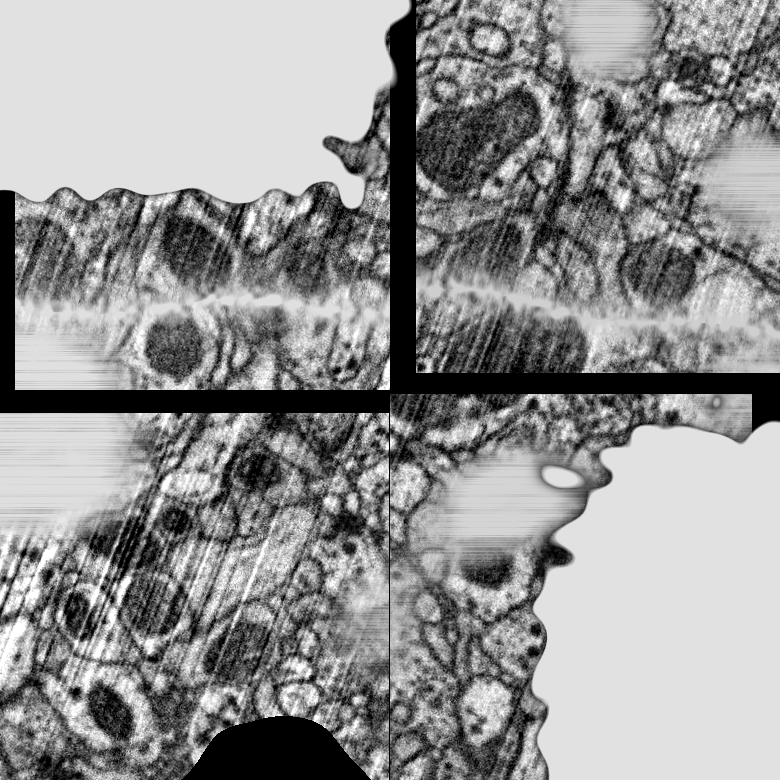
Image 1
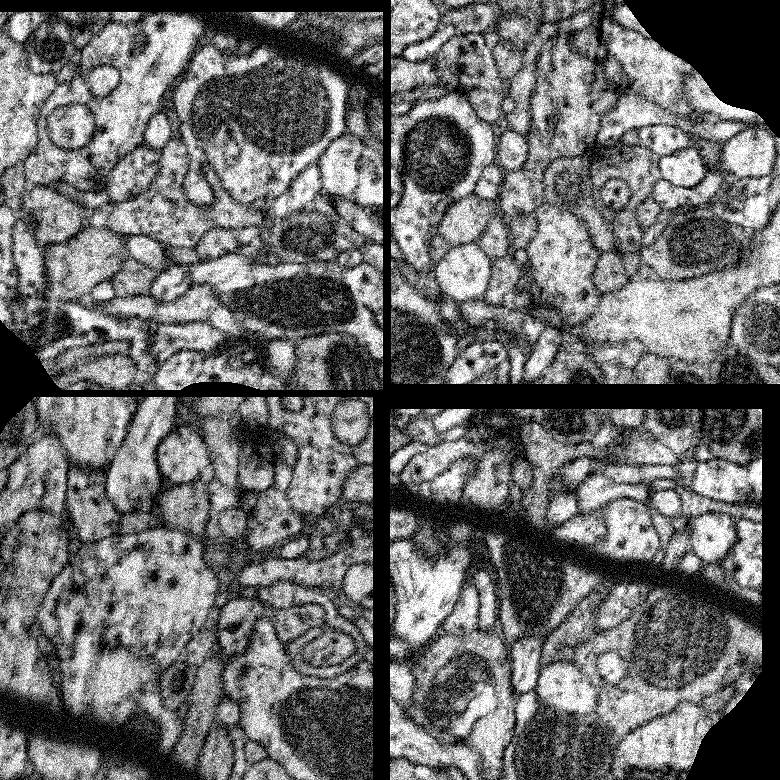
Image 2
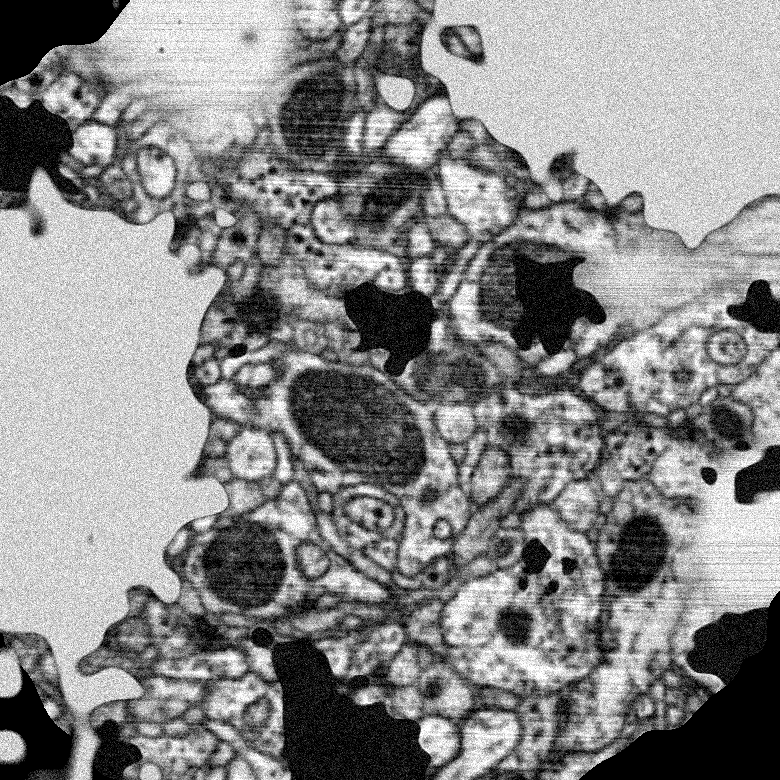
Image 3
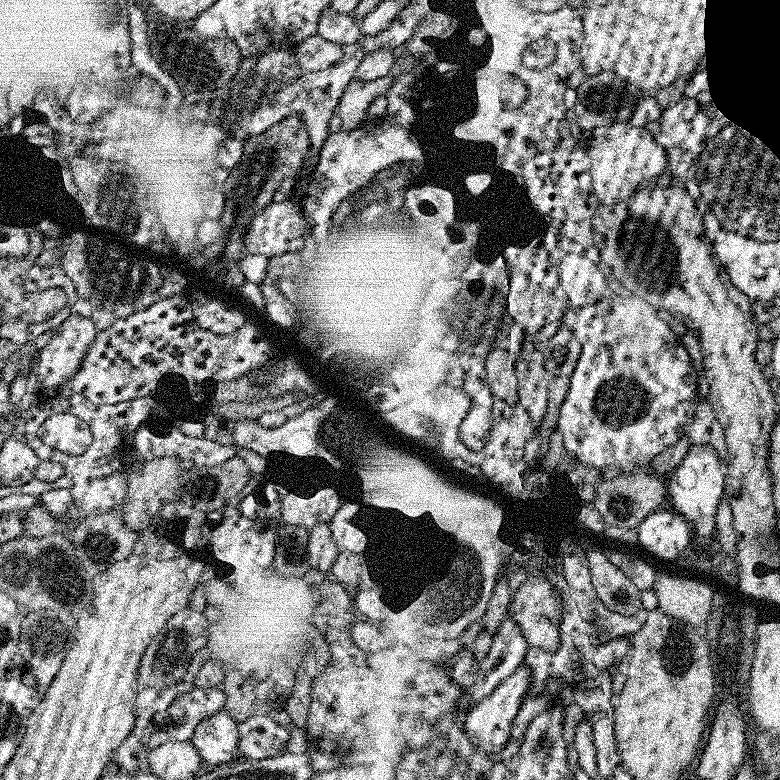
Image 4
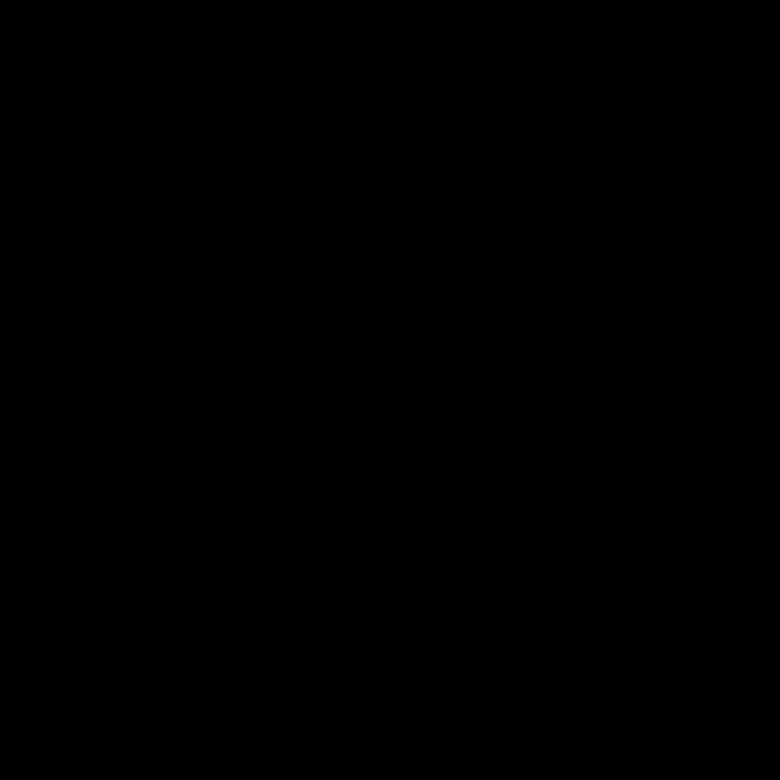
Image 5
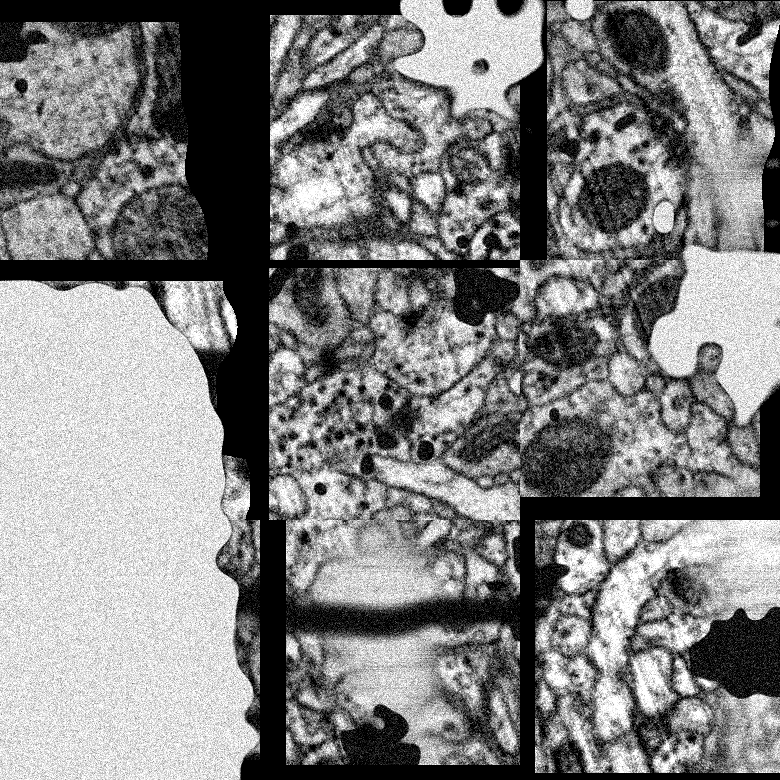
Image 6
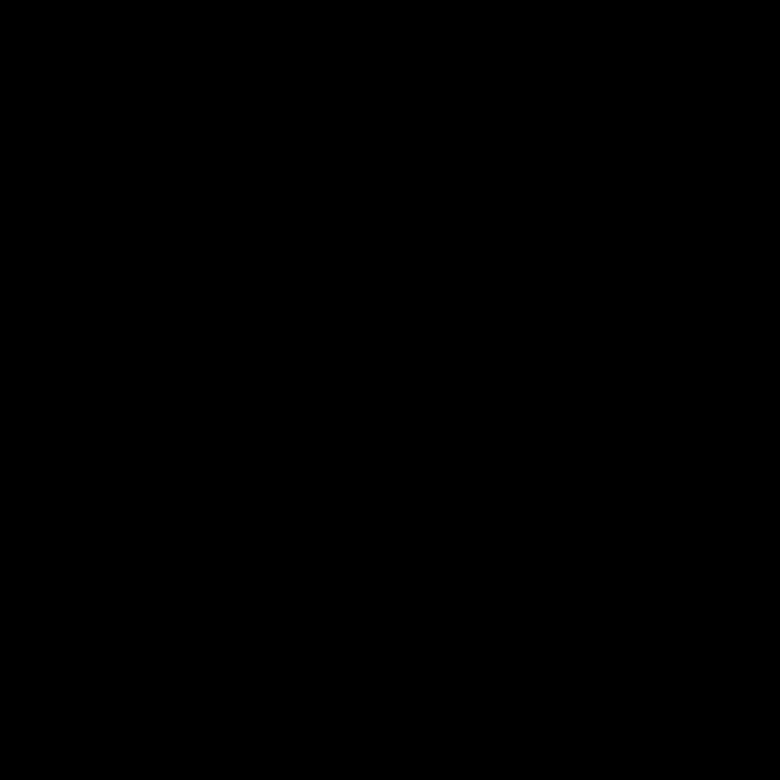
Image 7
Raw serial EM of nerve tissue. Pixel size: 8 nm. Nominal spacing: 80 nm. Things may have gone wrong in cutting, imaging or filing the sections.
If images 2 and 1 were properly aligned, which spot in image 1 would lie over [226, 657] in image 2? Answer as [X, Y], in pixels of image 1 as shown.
[654, 362]

